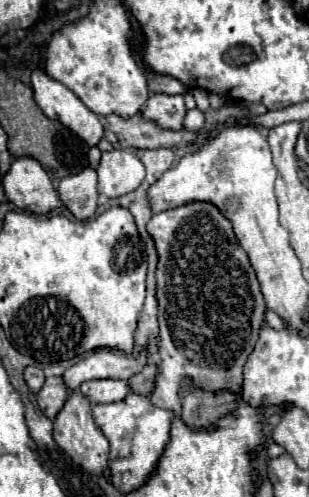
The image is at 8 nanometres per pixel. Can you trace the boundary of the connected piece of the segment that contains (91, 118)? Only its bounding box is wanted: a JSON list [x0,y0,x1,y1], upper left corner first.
[32,70,104,146]

